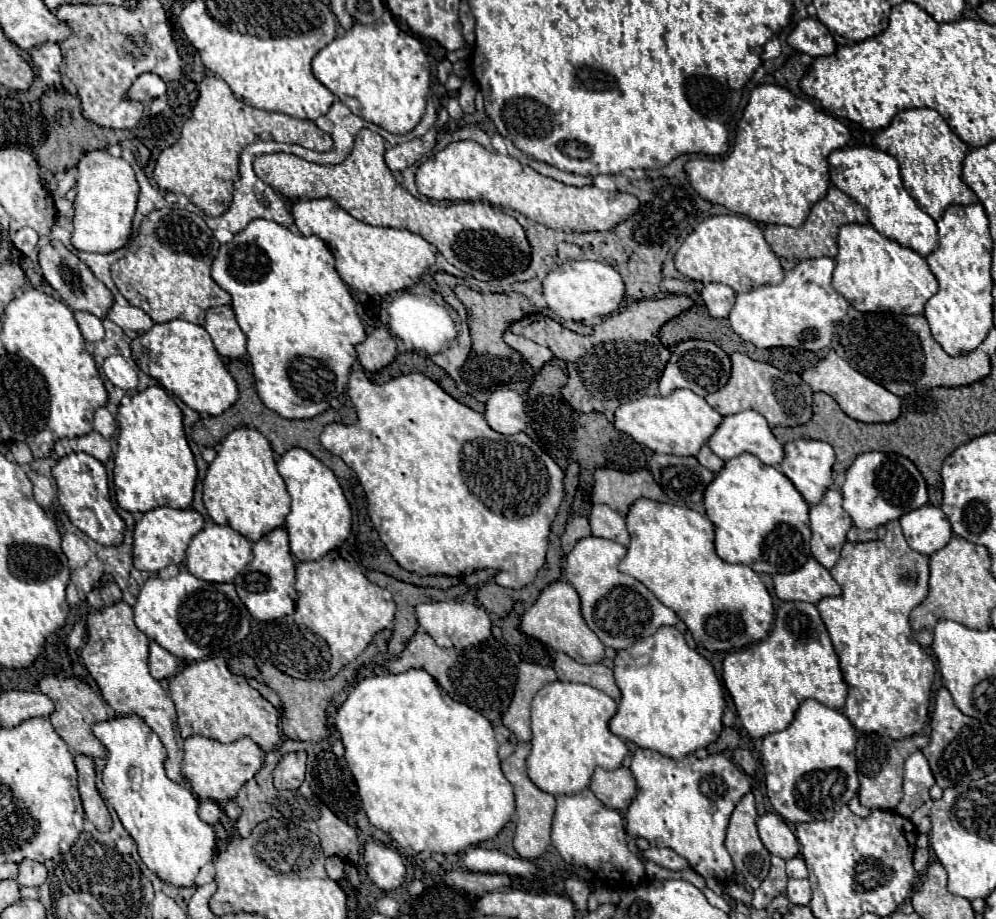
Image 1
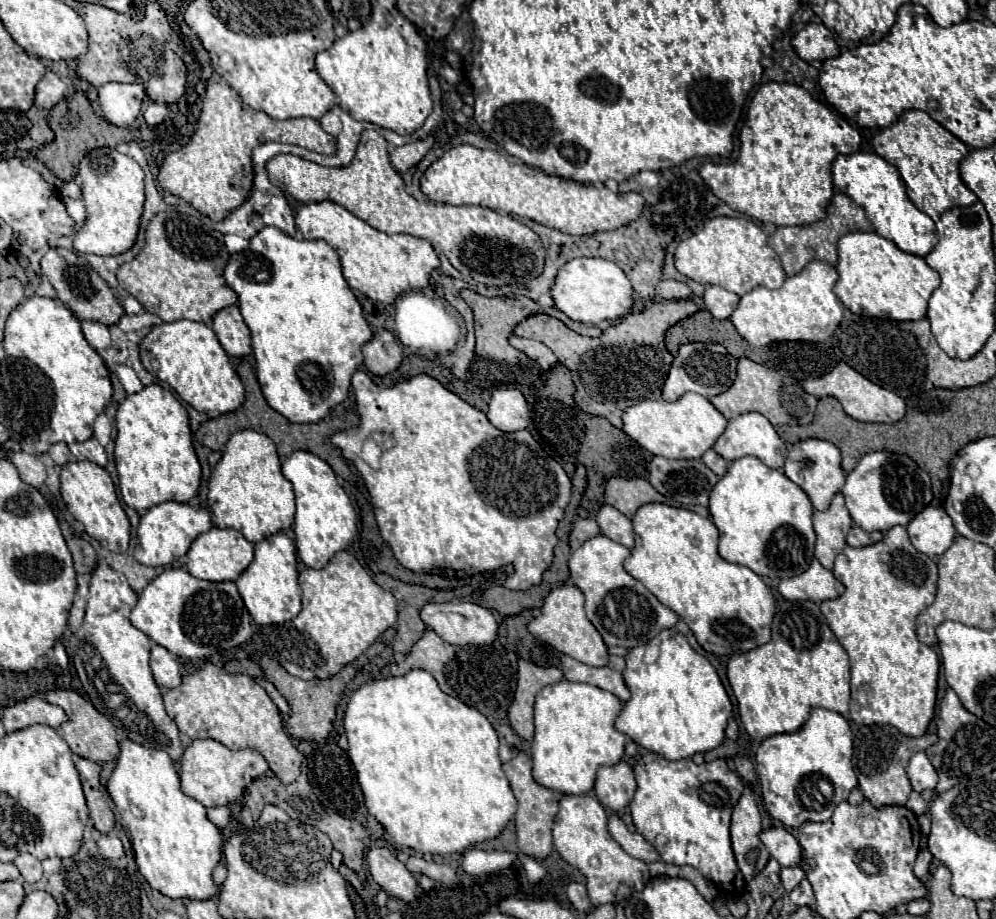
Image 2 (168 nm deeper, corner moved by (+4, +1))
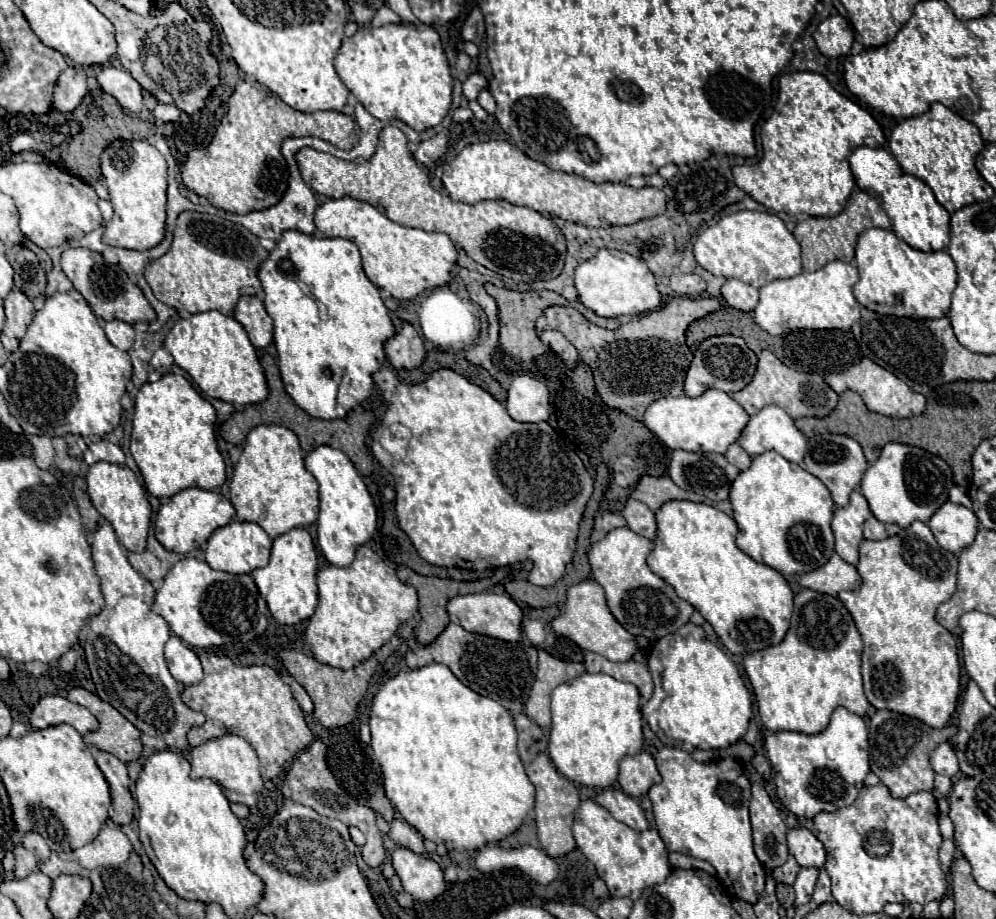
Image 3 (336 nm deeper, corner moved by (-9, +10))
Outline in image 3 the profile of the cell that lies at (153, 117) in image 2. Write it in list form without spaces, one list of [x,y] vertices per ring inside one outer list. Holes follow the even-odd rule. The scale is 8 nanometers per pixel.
[[[158,104],[154,108],[154,116],[162,122],[176,122],[180,116],[180,110],[174,104]]]

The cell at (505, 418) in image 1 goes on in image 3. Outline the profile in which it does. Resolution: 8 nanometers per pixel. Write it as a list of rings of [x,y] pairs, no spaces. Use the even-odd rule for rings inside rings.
[[[516,376],[508,388],[506,410],[516,422],[542,422],[550,416],[548,388],[532,376]]]

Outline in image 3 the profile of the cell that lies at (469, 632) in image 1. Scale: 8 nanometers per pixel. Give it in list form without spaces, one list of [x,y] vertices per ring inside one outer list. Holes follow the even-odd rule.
[[[490,592],[482,594],[466,594],[466,596],[454,596],[448,600],[446,606],[448,614],[458,620],[458,624],[474,634],[484,634],[490,638],[506,640],[506,642],[518,642],[520,640],[520,620],[522,620],[522,610],[520,606],[510,598],[510,596],[498,596]]]

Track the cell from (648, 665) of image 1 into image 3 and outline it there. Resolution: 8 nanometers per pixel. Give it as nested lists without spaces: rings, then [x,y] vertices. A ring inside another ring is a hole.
[[[684,624],[654,644],[648,654],[654,680],[652,698],[642,704],[642,716],[652,732],[680,750],[718,750],[740,740],[752,716],[752,698],[736,664],[712,644],[696,624]]]

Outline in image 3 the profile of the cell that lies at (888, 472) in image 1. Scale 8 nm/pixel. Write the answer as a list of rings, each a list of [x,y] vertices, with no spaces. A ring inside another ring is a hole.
[[[890,442],[882,448],[880,458],[868,466],[860,490],[870,504],[872,514],[884,524],[908,528],[914,520],[926,522],[946,500],[952,486],[952,470],[940,458],[922,448]]]

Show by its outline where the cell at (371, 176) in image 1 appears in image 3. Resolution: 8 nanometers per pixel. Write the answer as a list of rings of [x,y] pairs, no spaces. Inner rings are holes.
[[[394,126],[382,128],[376,152],[368,162],[344,162],[344,160],[340,160],[332,154],[318,152],[314,148],[298,150],[296,162],[298,162],[298,168],[300,168],[302,180],[314,192],[324,194],[328,198],[350,196],[354,200],[362,200],[362,202],[372,204],[380,212],[386,212],[386,216],[396,224],[410,226],[410,228],[422,228],[426,232],[444,232],[444,234],[450,236],[450,240],[454,244],[460,244],[462,250],[474,262],[482,264],[484,268],[488,268],[492,272],[498,272],[504,278],[512,278],[516,282],[522,282],[522,280],[524,282],[550,280],[550,278],[556,278],[560,274],[562,266],[564,266],[566,242],[564,242],[564,236],[562,236],[560,228],[550,218],[544,218],[536,210],[530,210],[530,208],[524,208],[524,206],[514,206],[506,200],[482,200],[478,204],[464,204],[464,202],[452,200],[446,194],[436,192],[430,186],[430,180],[428,180],[426,172],[416,164],[410,150],[406,148],[406,136]]]

